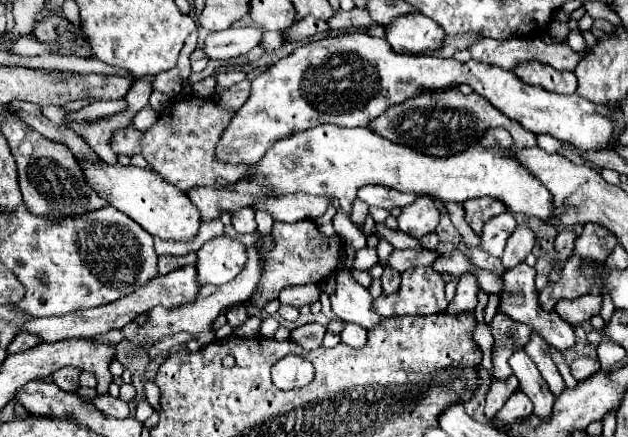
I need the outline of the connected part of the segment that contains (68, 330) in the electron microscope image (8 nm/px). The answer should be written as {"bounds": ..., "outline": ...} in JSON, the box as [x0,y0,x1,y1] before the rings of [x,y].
{"bounds":[23,265,199,343],"outline":[[[191,265],[179,267],[167,275],[155,277],[153,281],[149,281],[147,285],[143,285],[141,289],[137,289],[137,293],[131,293],[129,297],[121,297],[121,301],[113,301],[113,305],[103,305],[101,309],[89,309],[89,311],[81,311],[81,313],[69,313],[69,317],[43,317],[43,319],[31,319],[25,323],[23,331],[41,335],[43,341],[55,343],[61,339],[89,339],[95,337],[99,333],[107,333],[111,329],[121,329],[123,325],[127,325],[129,321],[133,321],[137,315],[151,311],[155,305],[163,305],[167,309],[183,305],[183,303],[191,303],[195,299],[199,291],[197,285],[197,271]]]}

